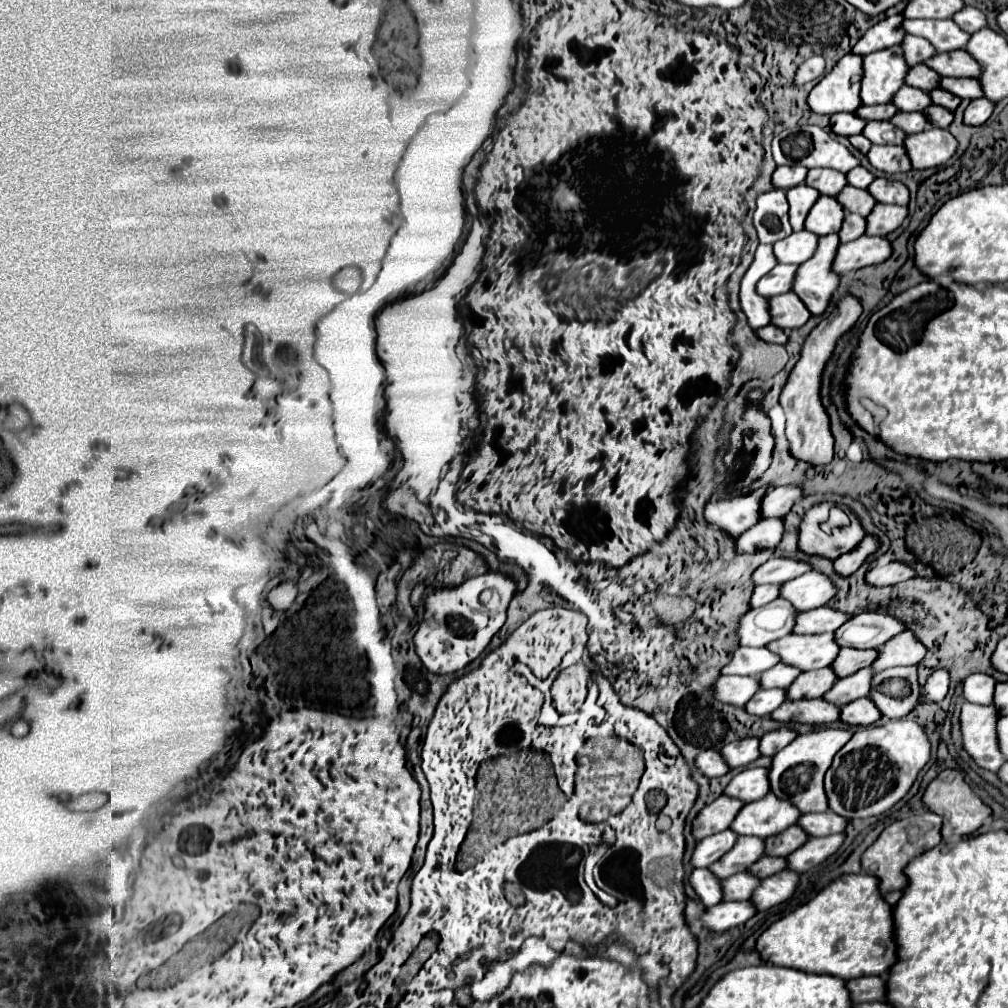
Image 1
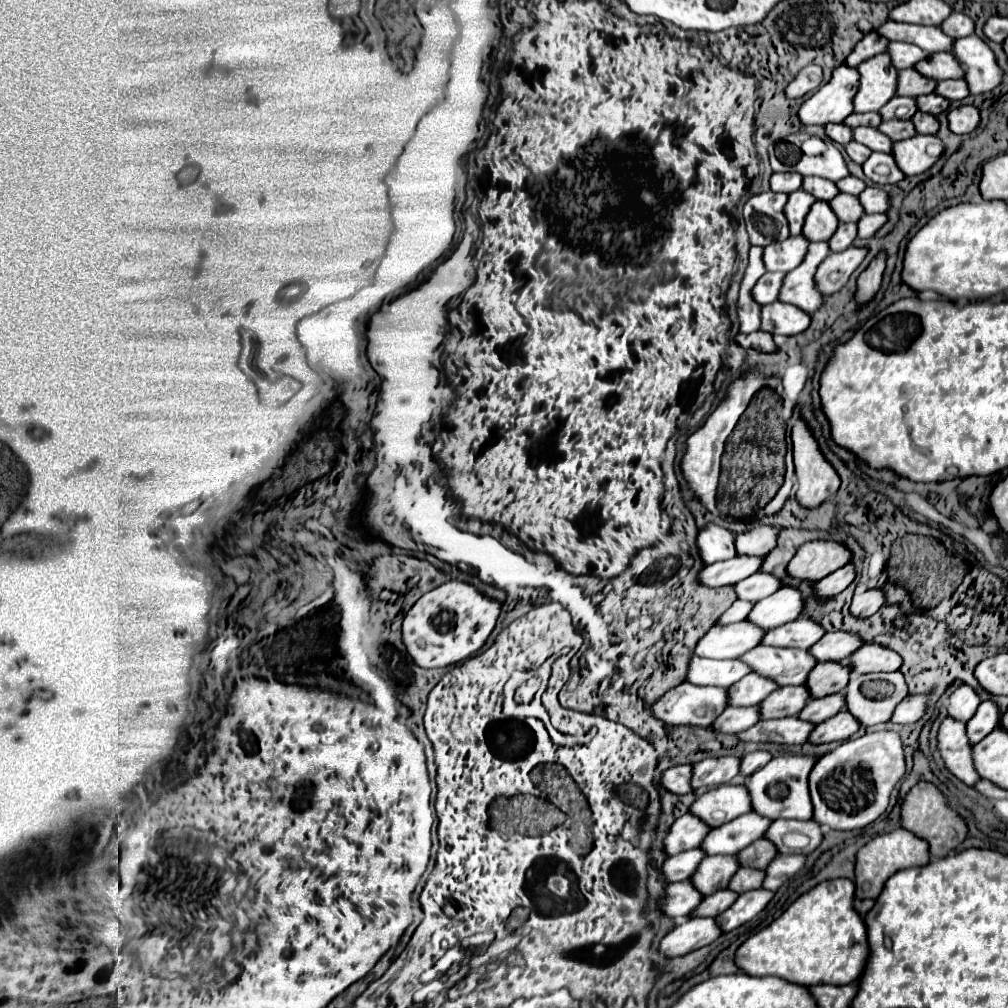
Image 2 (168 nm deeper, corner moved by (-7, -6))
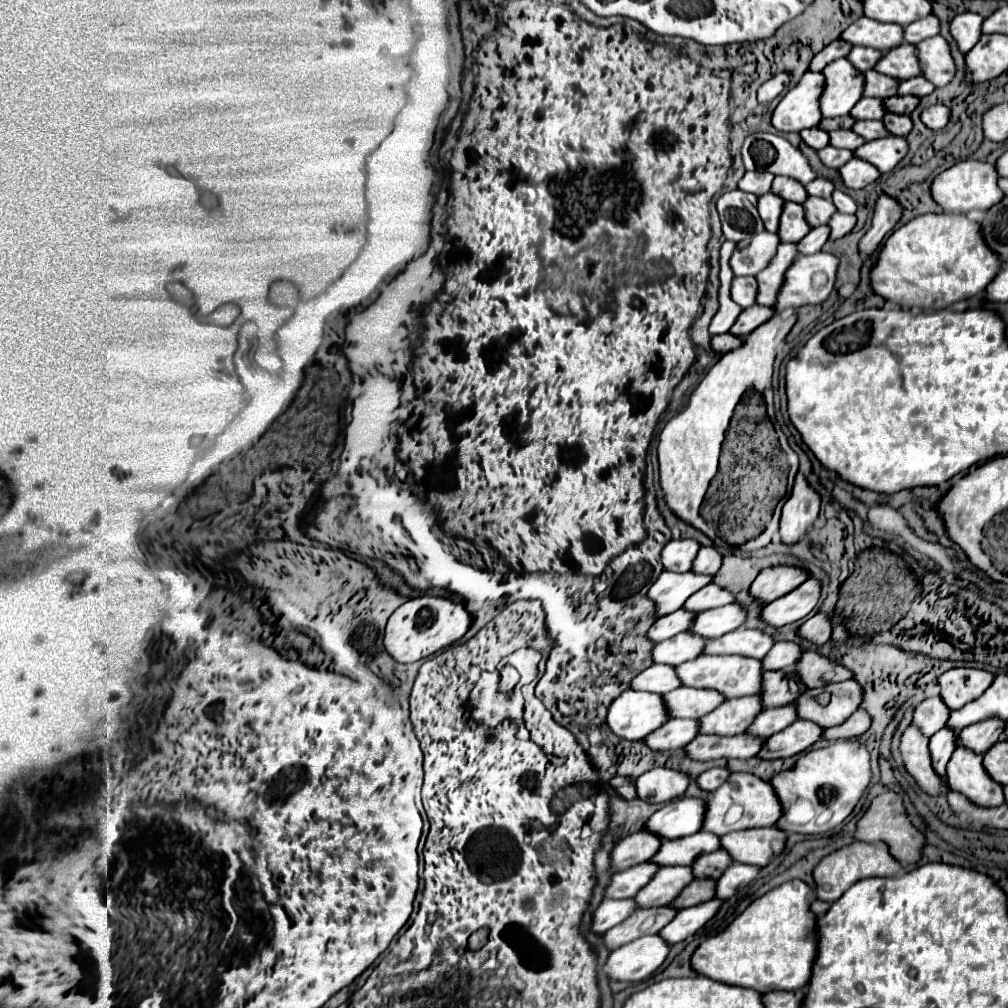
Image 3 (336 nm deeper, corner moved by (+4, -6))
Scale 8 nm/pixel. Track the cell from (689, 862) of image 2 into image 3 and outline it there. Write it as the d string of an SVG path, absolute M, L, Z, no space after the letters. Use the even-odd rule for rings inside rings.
M641 863L637 867L629 867L621 873L615 873L605 889L605 897L633 897L643 885L649 883L649 877L653 877L657 869L659 867Z

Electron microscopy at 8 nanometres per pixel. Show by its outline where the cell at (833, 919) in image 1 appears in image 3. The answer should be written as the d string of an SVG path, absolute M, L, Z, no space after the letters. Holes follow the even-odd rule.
M787 881L765 895L753 899L743 913L739 913L723 931L719 931L715 937L709 937L703 941L691 955L691 969L703 977L709 977L713 981L721 981L725 985L755 989L759 993L769 991L795 991L805 989L809 983L811 963L815 957L815 915L809 911L807 895L813 889L809 889L803 881Z

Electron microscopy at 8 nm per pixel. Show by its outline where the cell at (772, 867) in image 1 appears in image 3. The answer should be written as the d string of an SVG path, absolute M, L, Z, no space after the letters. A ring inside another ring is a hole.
M705 879L705 881L691 881L683 887L683 891L667 905L673 909L683 909L683 907L693 907L699 905L701 901L709 901L713 899L713 879Z

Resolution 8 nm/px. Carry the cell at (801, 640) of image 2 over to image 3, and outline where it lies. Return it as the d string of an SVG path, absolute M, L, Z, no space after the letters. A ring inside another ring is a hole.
M735 629L723 637L707 641L701 655L743 655L751 659L761 659L773 647L771 635L759 629Z

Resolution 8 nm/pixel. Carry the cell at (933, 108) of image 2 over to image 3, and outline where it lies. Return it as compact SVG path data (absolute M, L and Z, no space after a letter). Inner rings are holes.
M893 95L883 99L883 107L889 113L897 113L897 115L911 115L911 111L917 107L919 97L901 97L901 95Z

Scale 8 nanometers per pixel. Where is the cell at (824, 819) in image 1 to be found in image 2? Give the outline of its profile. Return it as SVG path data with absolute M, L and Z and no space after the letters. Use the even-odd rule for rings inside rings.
M776 819L768 829L768 839L776 843L782 855L786 853L812 853L820 847L824 835L816 821L788 821Z

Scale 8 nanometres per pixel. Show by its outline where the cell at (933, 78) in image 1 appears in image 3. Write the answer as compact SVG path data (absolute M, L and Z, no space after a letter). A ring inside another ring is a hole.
M873 69L865 71L863 73L865 77L865 85L863 85L863 97L877 97L877 99L885 99L885 97L891 97L895 95L895 87L897 87L897 81L893 77L885 77Z

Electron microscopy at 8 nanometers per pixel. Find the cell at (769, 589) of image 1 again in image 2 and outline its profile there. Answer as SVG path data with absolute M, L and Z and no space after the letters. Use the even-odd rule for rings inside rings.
M738 599L738 601L718 619L718 623L726 625L726 623L736 623L736 621L740 621L740 619L746 619L748 613L752 611L752 607L754 607L754 603L750 603L750 601L740 601L740 599Z

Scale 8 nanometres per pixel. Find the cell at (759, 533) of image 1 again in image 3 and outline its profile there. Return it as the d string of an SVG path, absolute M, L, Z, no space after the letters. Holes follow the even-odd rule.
M661 573L657 581L649 587L647 599L655 605L655 617L665 617L683 607L695 589L711 583L711 577L701 577L699 573Z

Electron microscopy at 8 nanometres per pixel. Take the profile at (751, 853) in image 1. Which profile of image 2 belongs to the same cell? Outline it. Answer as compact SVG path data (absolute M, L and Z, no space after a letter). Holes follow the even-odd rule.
M714 855L706 857L700 863L700 869L692 875L692 881L696 881L696 887L708 895L716 893L720 889L726 889L734 873L740 869L738 855Z

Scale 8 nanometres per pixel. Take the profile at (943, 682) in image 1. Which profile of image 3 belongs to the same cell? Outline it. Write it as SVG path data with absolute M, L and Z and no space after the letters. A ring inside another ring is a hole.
M855 711L845 723L837 725L837 727L827 727L823 729L821 737L819 739L825 739L825 741L835 741L835 739L851 739L851 737L857 737L861 733L865 733L871 725L871 719L867 713L861 713L861 711Z

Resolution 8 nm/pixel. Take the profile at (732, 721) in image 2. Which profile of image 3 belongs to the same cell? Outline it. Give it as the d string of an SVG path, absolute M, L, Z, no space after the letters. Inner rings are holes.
M665 721L659 729L643 737L651 751L671 751L697 737L697 721Z

